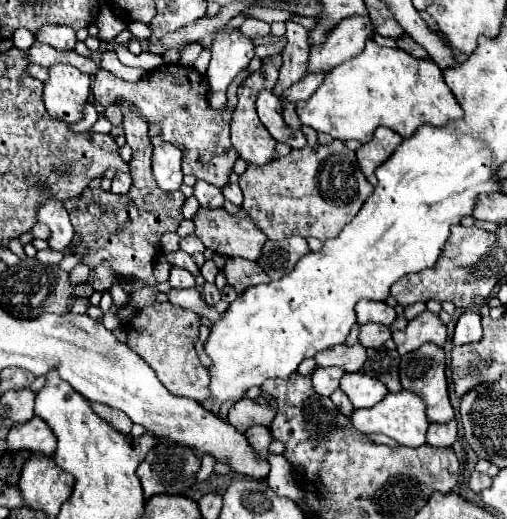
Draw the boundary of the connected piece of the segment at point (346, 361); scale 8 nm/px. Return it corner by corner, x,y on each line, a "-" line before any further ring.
340,344
332,350
318,352
314,360
318,362
318,366
340,366
346,372
358,372
366,362
366,348
360,344
354,344
354,346

